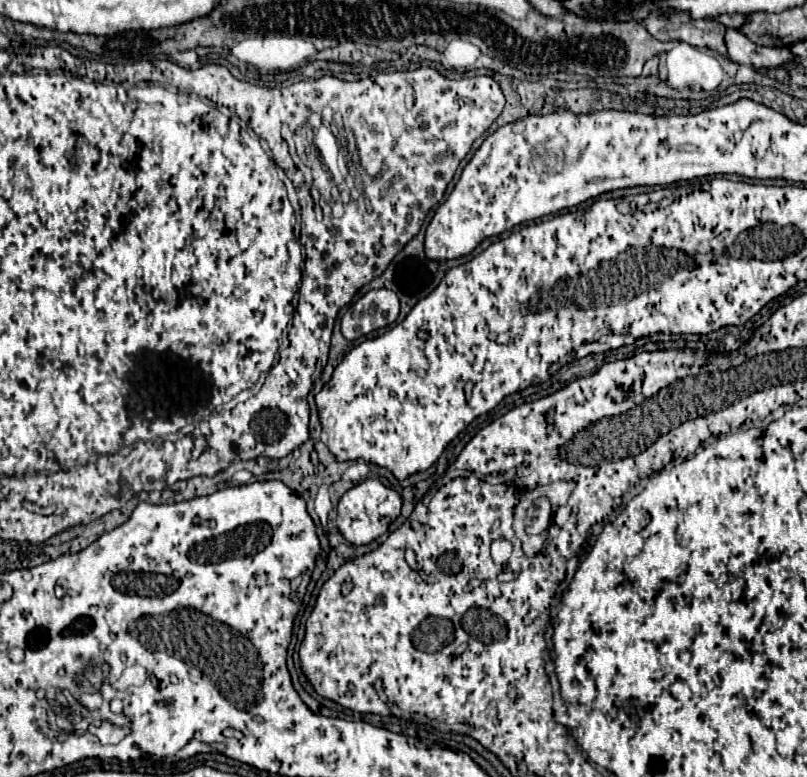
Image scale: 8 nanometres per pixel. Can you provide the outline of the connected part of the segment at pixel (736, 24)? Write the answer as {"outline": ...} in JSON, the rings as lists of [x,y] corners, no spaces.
{"outline":[[[721,14],[721,16],[717,16],[717,20],[725,26],[733,26],[733,28],[741,28],[743,24],[747,24],[745,14]]]}

